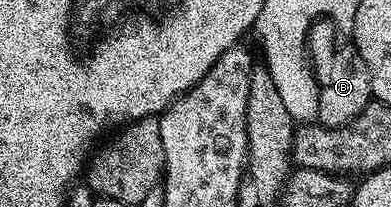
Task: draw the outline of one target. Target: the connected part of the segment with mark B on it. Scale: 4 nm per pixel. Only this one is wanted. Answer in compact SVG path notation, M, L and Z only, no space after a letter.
M326 19L315 21L307 33L307 52L311 67L315 70L315 82L319 85L317 121L326 129L336 129L357 119L357 115L361 115L361 111L365 111L365 107L373 100L365 59L361 59L354 40L339 41L339 37L340 30Z

